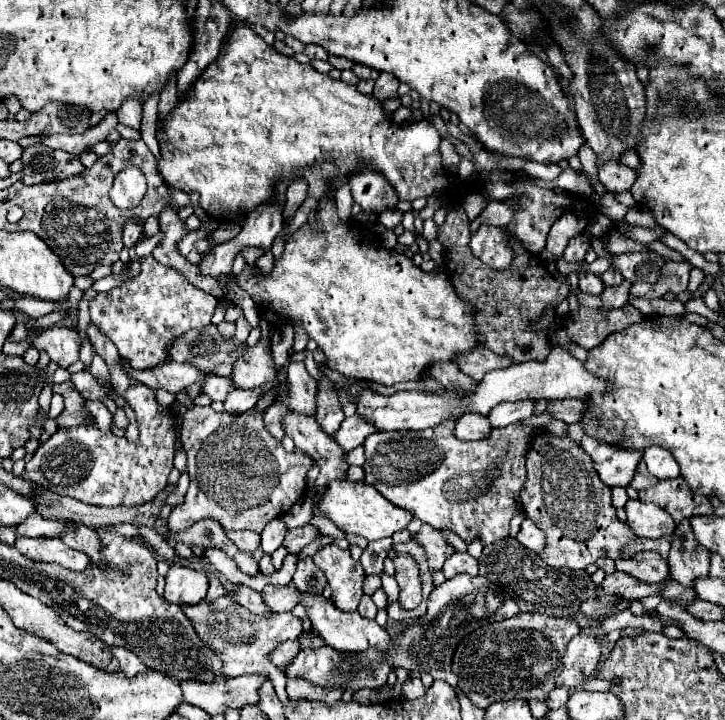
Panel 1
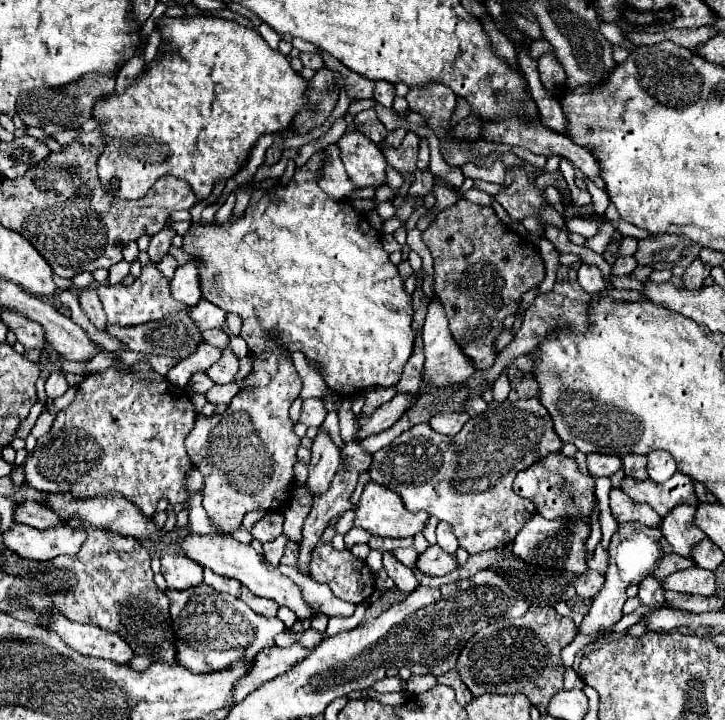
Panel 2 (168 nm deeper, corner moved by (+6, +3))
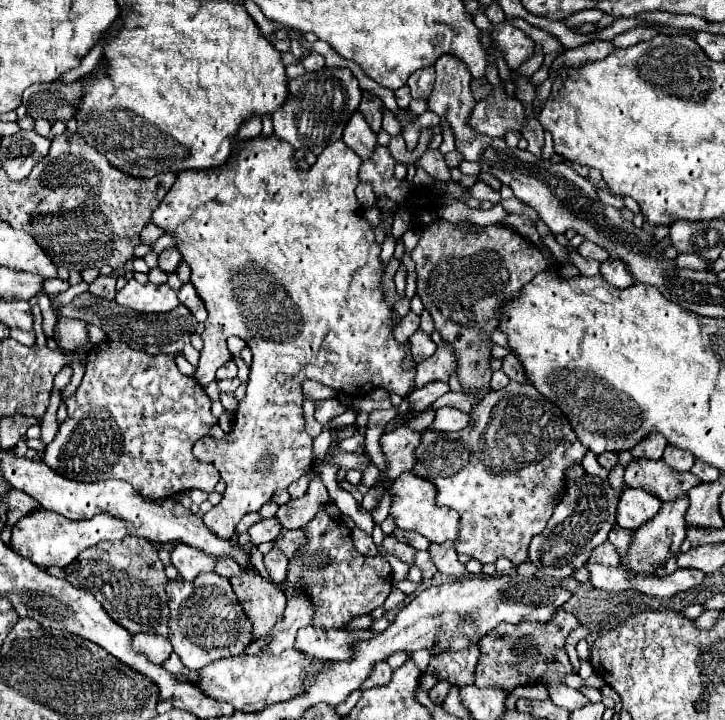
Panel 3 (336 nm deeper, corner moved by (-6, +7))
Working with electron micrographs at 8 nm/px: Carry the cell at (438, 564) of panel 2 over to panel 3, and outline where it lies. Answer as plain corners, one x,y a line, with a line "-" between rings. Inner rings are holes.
446,541
446,543
432,543
428,547
430,555
432,555
432,561
438,569
438,573
442,575
456,575
456,577
464,577
468,575
466,567
458,561
458,555
456,555
456,549
454,549
454,543
452,541

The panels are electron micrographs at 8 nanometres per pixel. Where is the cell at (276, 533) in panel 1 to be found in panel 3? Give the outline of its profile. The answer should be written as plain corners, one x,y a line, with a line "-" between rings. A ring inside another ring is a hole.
276,517
262,519
260,523
254,523
254,525
248,529
254,545
264,543
264,541
276,541
276,537
280,535
280,531
282,531
282,525
280,525
280,521
276,521

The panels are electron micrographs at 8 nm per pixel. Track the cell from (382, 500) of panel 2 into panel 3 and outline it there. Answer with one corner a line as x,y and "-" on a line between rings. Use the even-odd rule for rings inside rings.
404,473
400,475
396,481
392,481
392,485
388,487
390,495
392,495
392,505
390,505
390,517
394,519
398,529
404,531
416,531
420,535
424,535
428,541
432,543
442,543
442,541
454,541
456,533
458,533
458,513
454,509
448,507
438,507
436,505
436,489
430,481
424,481
420,477
414,477
412,473

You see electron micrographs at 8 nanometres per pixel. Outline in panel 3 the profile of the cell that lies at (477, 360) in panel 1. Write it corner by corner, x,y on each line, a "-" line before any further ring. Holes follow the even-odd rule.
442,341
442,345
436,349
436,353
430,359
416,365
414,387
424,387
426,383
432,381
448,383
450,375
456,373
456,369
458,369
458,361
454,355
454,347
450,345
450,341

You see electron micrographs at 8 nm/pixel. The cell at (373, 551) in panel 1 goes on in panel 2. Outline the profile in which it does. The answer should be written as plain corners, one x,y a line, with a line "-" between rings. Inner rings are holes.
372,537
370,539
370,549
378,549
378,551
394,551
398,547
410,547
412,539
386,539
386,537

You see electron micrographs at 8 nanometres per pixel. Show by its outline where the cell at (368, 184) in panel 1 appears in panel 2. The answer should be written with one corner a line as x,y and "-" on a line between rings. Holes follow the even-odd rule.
346,131
336,143
348,177
358,187
380,185
386,177
386,159
376,143
360,131

